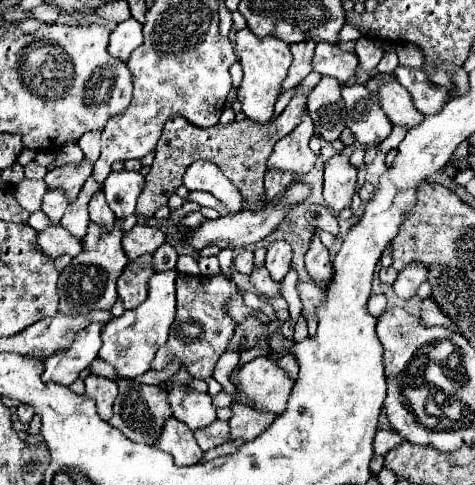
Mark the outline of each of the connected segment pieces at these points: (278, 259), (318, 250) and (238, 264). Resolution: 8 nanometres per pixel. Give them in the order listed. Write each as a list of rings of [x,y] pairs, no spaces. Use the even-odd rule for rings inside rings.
[[[276,240],[268,246],[266,252],[266,268],[272,276],[272,280],[280,282],[290,268],[290,260],[292,260],[292,246],[286,240]]]
[[[312,234],[310,238],[310,248],[306,252],[306,270],[322,290],[326,288],[326,284],[330,284],[332,262],[328,256],[328,248],[320,242],[318,234]]]
[[[240,250],[238,254],[236,254],[236,258],[234,258],[234,268],[238,270],[238,272],[242,272],[242,274],[252,274],[252,270],[254,270],[254,264],[252,264],[252,252],[250,250]]]

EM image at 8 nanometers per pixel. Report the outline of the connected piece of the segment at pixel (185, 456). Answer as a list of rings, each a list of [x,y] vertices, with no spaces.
[[[176,418],[166,420],[162,436],[158,440],[158,448],[172,454],[178,466],[192,466],[204,458],[204,450],[198,446],[194,432]]]

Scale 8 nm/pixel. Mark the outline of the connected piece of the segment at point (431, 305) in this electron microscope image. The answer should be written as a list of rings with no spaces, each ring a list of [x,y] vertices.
[[[424,298],[422,300],[422,304],[420,304],[420,316],[418,318],[422,320],[422,324],[426,328],[430,328],[430,326],[442,326],[442,328],[448,328],[452,332],[458,332],[458,328],[454,328],[454,322],[442,312],[442,308],[438,308],[436,300],[432,300],[432,298]]]

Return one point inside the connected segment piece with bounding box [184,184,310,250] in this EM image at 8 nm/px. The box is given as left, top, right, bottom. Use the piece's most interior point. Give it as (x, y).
(244, 228)

